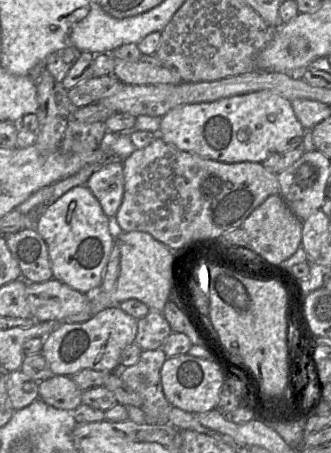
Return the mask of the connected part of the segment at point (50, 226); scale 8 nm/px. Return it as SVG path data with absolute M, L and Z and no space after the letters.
M86 185L70 189L49 205L34 227L47 244L54 279L85 294L100 288L116 239L109 231L109 217Z

